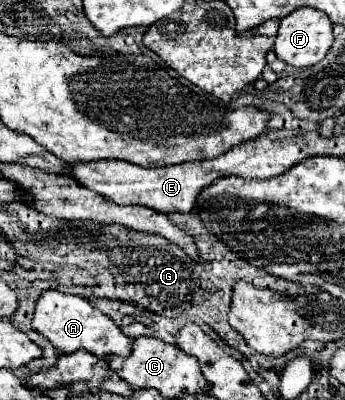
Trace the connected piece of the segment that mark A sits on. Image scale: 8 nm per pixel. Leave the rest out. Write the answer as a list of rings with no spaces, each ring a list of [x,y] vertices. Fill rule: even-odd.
[[[45,289],[37,299],[33,315],[35,315],[31,321],[33,329],[37,333],[41,333],[43,337],[47,337],[59,353],[73,353],[73,351],[85,349],[99,357],[107,357],[107,355],[123,355],[125,357],[131,351],[133,339],[125,337],[121,333],[121,329],[105,313],[101,313],[97,307],[93,307],[83,297],[65,295],[57,289]]]

